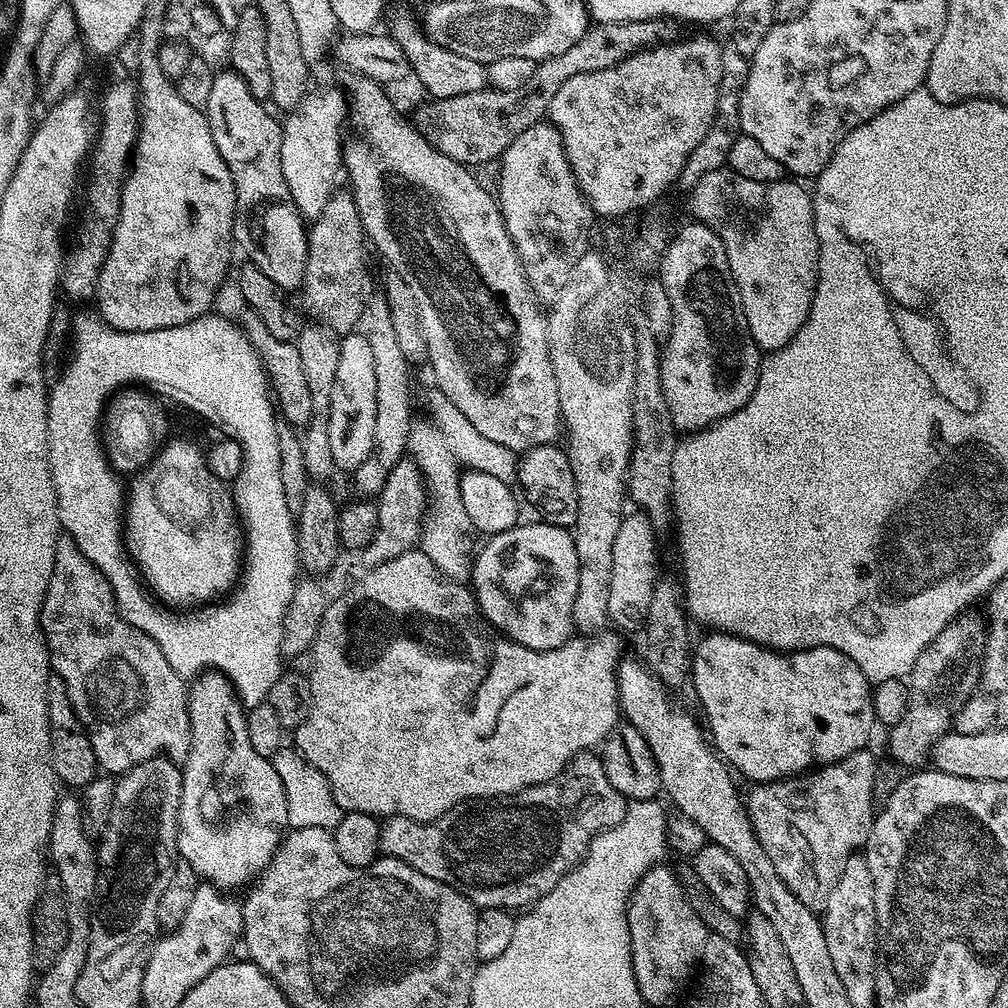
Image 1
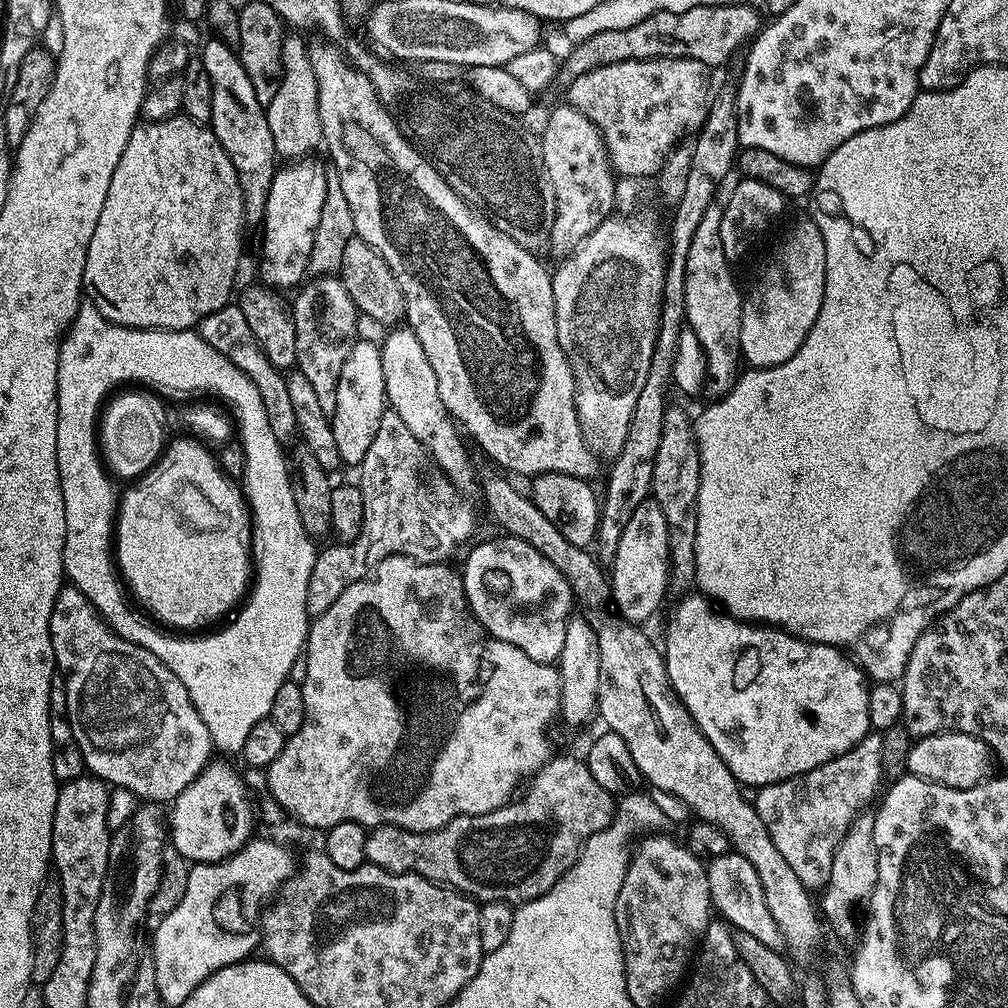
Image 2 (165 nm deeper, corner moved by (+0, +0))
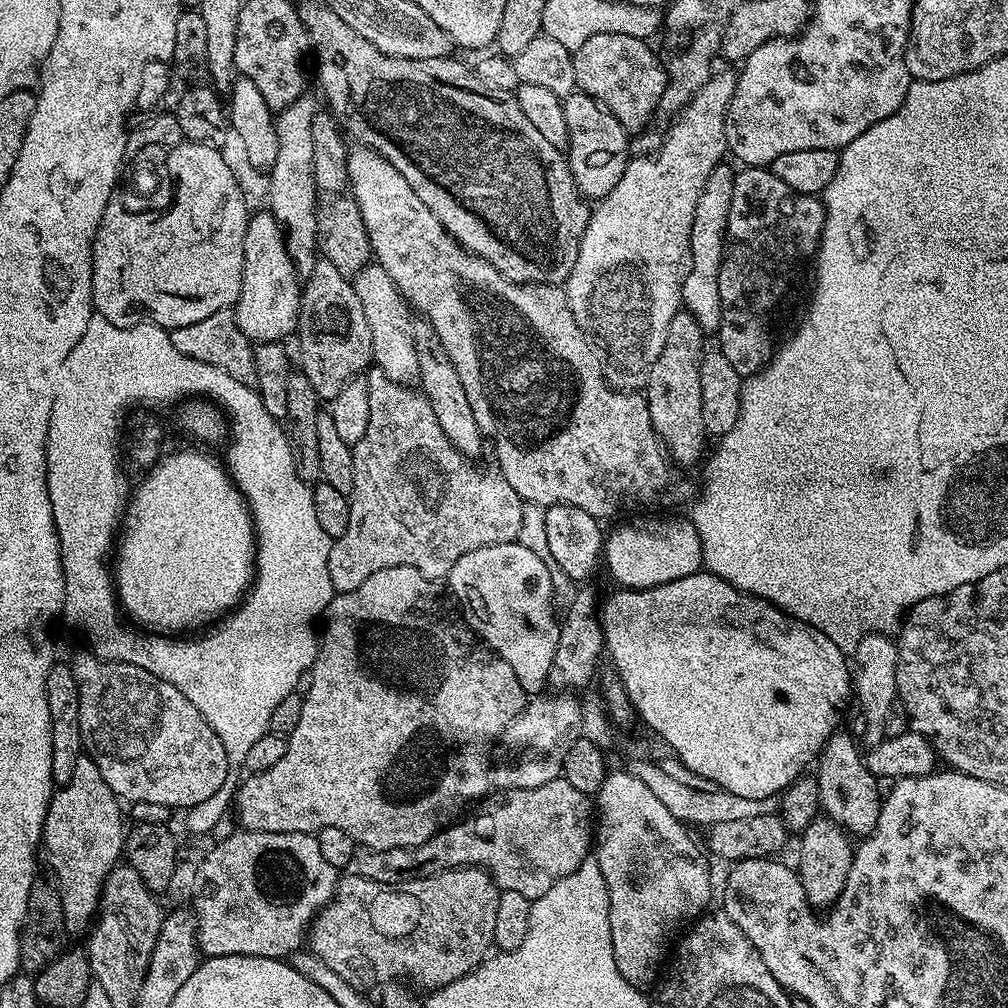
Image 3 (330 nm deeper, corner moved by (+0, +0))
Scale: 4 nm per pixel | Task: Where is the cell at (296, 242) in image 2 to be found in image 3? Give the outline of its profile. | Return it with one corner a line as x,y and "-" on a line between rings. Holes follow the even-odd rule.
260,210
256,213
249,215
246,226
242,290
234,305
236,321
248,340
283,341
284,336
291,332
293,335
297,331
300,323
302,277
296,272
294,262
286,250
279,222
273,218
271,211

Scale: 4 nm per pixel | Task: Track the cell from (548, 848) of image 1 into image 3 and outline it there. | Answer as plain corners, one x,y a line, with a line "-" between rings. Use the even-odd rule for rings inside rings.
563,778
546,782
546,786
534,786
534,790
504,792
501,797
497,808
480,812
477,816
465,815
459,822
449,823
426,842
422,842
422,846
394,850
357,847
355,875
383,884
407,886
418,878
433,876
446,868
471,866
483,868
501,892
514,890
517,894
526,894
528,900
537,900
546,894
546,890
550,890
550,886
554,886
554,882
562,882
566,874
574,874
574,870
578,870
578,866
582,866
582,862
590,855
594,844
593,801
582,790
574,790
574,786
570,786
570,782

